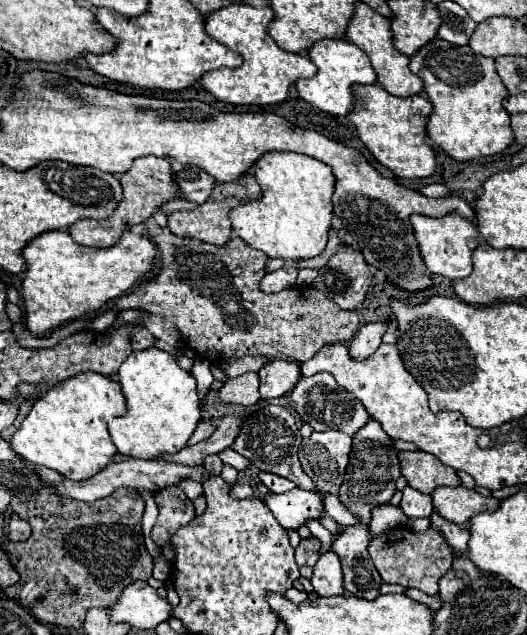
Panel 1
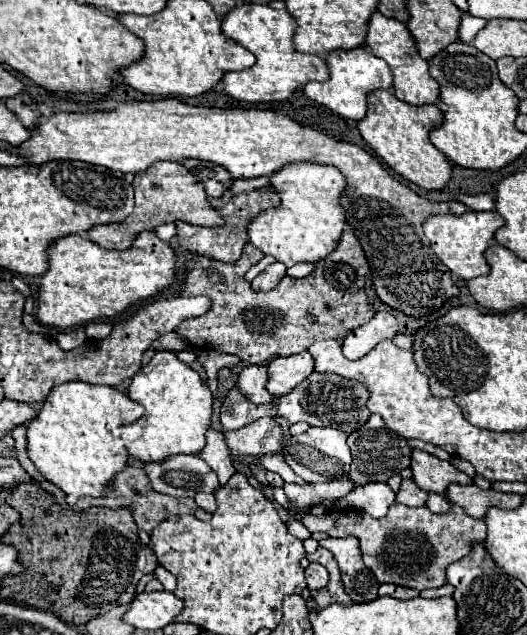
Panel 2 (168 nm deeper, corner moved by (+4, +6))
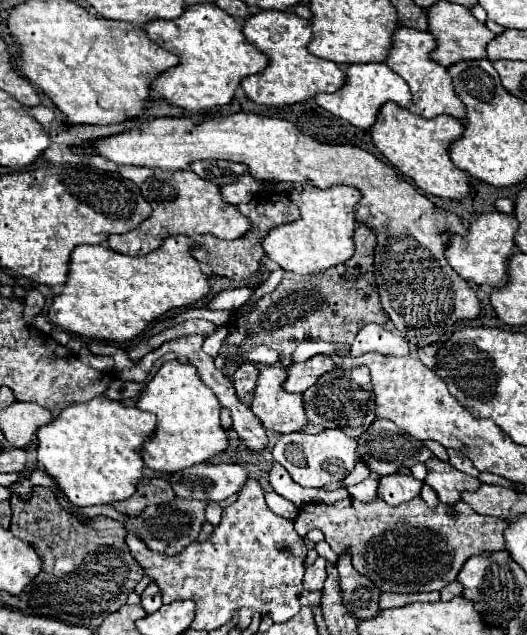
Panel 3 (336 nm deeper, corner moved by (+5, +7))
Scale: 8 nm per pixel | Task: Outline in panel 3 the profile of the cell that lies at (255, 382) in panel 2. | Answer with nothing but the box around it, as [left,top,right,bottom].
[251,366,309,434]

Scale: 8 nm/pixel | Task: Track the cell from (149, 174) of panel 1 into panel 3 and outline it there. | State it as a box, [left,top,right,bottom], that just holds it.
[107,172,251,256]

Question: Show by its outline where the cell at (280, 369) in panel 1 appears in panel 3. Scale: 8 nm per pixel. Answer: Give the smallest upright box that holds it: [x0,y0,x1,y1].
[283,356,335,392]

